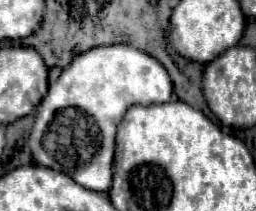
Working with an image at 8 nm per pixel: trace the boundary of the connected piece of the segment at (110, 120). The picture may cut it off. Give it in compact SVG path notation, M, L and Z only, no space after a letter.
M106 45L94 47L82 55L78 55L58 77L54 85L50 85L46 97L38 105L36 121L32 133L28 137L28 145L32 157L38 165L64 171L76 183L92 191L108 191L112 185L112 159L114 159L114 135L120 119L126 109L134 103L150 105L150 103L166 103L172 99L172 81L166 69L148 53L138 51L130 45Z

